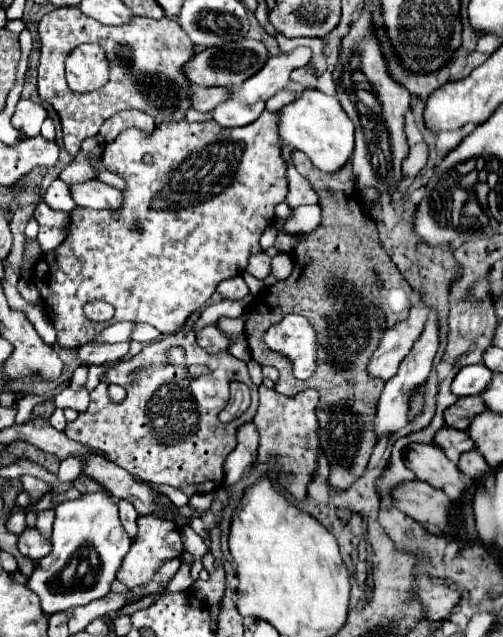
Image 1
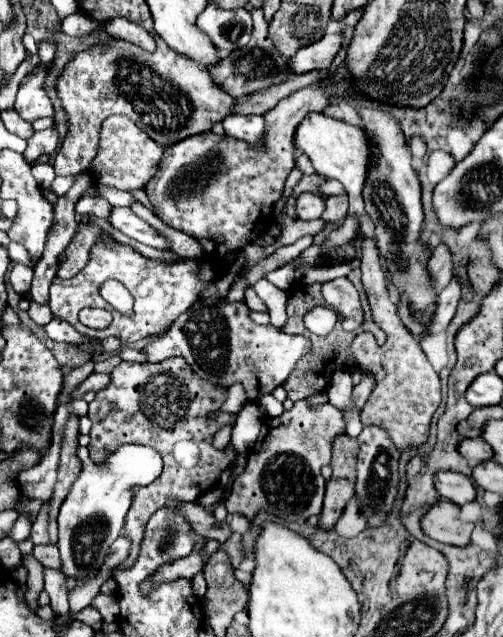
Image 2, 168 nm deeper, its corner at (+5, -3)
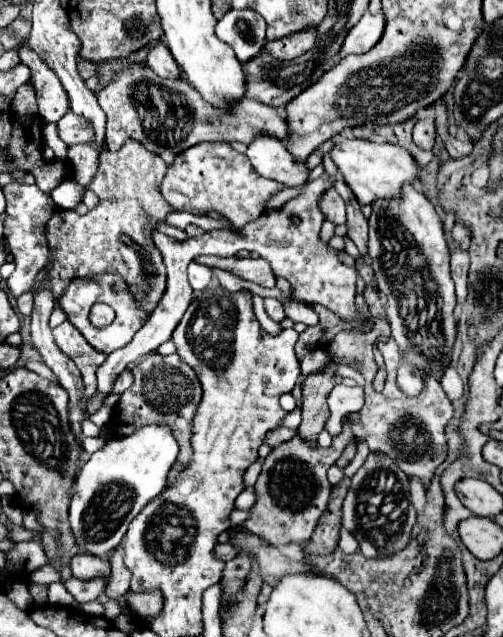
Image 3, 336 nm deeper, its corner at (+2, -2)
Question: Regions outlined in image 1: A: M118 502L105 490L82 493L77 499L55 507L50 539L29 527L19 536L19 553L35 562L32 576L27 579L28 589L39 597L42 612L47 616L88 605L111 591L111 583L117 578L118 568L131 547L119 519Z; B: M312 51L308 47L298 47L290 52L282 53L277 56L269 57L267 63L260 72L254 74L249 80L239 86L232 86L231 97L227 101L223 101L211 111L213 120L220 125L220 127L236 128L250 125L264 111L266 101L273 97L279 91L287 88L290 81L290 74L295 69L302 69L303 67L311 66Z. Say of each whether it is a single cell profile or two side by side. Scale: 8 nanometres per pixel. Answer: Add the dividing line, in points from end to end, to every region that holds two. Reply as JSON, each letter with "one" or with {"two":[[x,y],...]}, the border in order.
{"A":{"two":[[49,539],[52,545],[51,550],[35,562]]},"B":"one"}

